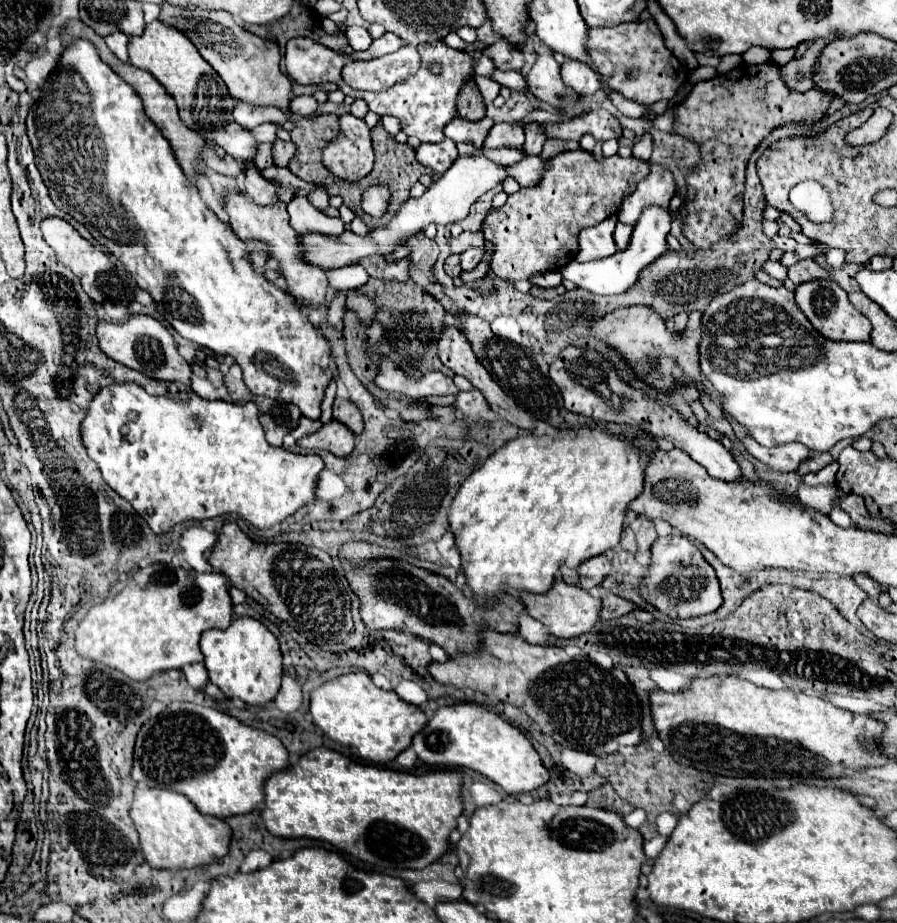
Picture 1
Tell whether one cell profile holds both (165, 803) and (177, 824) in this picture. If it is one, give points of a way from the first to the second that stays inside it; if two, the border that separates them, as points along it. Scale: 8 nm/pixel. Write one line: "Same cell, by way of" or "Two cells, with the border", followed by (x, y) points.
Same cell, by way of (169, 815)

